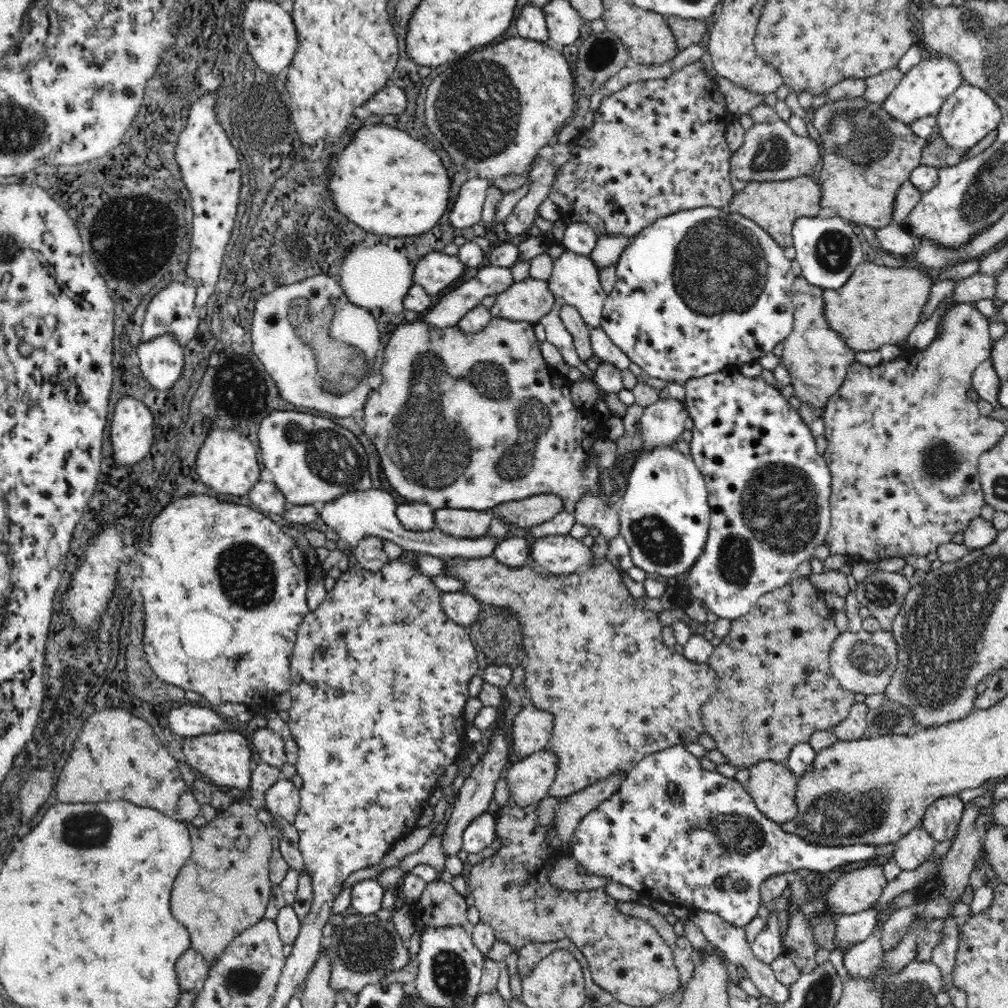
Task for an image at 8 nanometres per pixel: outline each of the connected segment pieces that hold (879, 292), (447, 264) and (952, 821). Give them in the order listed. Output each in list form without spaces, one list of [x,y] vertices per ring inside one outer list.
[[[862,262],[848,282],[838,290],[824,290],[826,320],[832,330],[842,334],[850,350],[870,352],[884,344],[902,344],[920,324],[920,316],[932,292],[932,278],[926,270],[906,262],[902,268],[876,266]]]
[[[430,252],[426,256],[420,258],[420,262],[414,268],[414,284],[420,284],[430,296],[440,296],[442,290],[446,290],[448,286],[456,284],[458,278],[466,278],[466,264],[458,258],[458,256],[448,256],[448,254],[440,254],[440,252]]]
[[[944,796],[926,810],[920,826],[926,828],[936,842],[952,840],[960,828],[964,808],[966,802],[960,796]]]

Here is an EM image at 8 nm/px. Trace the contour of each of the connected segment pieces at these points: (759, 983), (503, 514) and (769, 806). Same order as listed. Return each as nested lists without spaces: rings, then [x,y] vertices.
[[[694,910],[690,912],[690,918],[694,920],[694,924],[702,930],[702,934],[706,936],[708,944],[720,952],[724,952],[724,956],[736,964],[736,966],[744,966],[748,970],[748,976],[750,980],[756,984],[756,988],[762,992],[762,996],[774,1000],[774,1004],[780,1004],[784,1006],[788,1000],[790,1000],[790,994],[788,994],[788,986],[778,982],[776,974],[774,974],[774,968],[768,966],[768,964],[762,964],[754,954],[752,954],[752,944],[746,940],[746,932],[744,928],[736,928],[732,924],[728,924],[724,918],[716,916],[716,914],[710,914],[710,912],[702,912],[702,910]]]
[[[538,494],[530,496],[526,500],[516,500],[508,504],[500,504],[492,510],[496,516],[500,516],[510,526],[518,528],[534,528],[540,526],[552,518],[556,518],[560,512],[564,512],[560,496],[550,494]]]
[[[764,760],[752,766],[748,776],[750,780],[746,790],[764,816],[780,826],[798,816],[798,776],[786,764]]]

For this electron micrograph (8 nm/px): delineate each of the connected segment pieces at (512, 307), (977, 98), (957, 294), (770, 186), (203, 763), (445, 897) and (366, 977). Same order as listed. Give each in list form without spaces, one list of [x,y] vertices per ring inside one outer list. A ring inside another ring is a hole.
[[[526,278],[522,282],[514,282],[506,292],[496,296],[494,306],[490,308],[492,318],[508,318],[522,320],[530,324],[540,324],[542,316],[546,316],[556,302],[556,296],[548,288],[548,280]]]
[[[964,82],[952,96],[948,96],[948,100],[942,104],[936,118],[938,118],[942,140],[948,144],[948,148],[960,152],[960,156],[962,156],[970,148],[980,144],[984,138],[988,138],[988,134],[992,130],[998,130],[1002,114],[1004,114],[1002,108],[996,106],[996,100],[992,100],[992,96],[988,96],[988,92]]]
[[[974,274],[956,284],[948,302],[972,304],[976,300],[992,300],[996,296],[996,274]]]
[[[798,176],[794,180],[780,182],[750,182],[742,192],[734,194],[730,202],[730,212],[754,220],[754,224],[764,228],[782,248],[788,248],[794,246],[794,222],[800,218],[816,218],[822,208],[820,200],[820,184],[816,180],[810,180],[808,176]]]
[[[218,732],[218,734],[210,734],[210,736],[196,736],[196,738],[180,738],[182,744],[182,754],[186,754],[186,760],[192,768],[196,768],[198,772],[202,772],[204,776],[208,776],[210,784],[214,786],[228,786],[228,788],[248,788],[252,786],[252,770],[250,770],[250,762],[252,762],[252,750],[248,740],[242,734],[236,732]]]
[[[436,880],[430,882],[424,890],[424,898],[420,898],[420,902],[414,906],[414,920],[418,930],[428,930],[428,926],[434,928],[446,928],[446,926],[462,926],[466,930],[472,932],[472,926],[468,922],[468,906],[466,906],[466,898],[462,898],[452,884]]]
[[[346,916],[342,926],[334,926],[334,936],[332,938],[324,938],[324,946],[328,946],[324,950],[324,956],[330,960],[330,988],[334,992],[352,992],[354,996],[358,996],[366,986],[370,984],[380,984],[380,980],[390,974],[390,972],[398,972],[402,970],[412,958],[408,954],[406,944],[402,942],[402,938],[398,936],[394,922],[380,922],[376,916]]]

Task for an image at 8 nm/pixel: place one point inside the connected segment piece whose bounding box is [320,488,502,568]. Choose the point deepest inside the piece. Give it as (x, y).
(370, 514)

